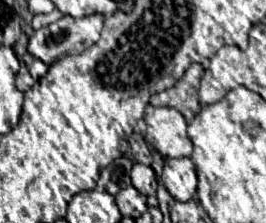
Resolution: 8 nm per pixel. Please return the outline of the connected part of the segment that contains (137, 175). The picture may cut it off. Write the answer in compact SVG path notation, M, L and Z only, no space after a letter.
M134 164L132 168L132 186L144 194L144 196L154 196L156 194L156 174L150 166L144 166L144 164Z

